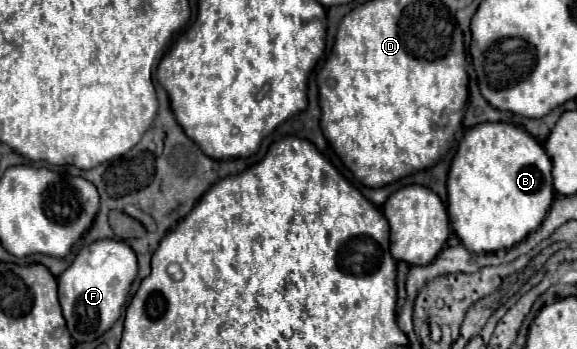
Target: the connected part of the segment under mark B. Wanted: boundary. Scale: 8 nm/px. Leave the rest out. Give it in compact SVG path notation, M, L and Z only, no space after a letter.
M482 122L470 128L458 144L448 172L450 226L470 252L508 250L534 232L552 200L550 158L522 128L504 122Z

